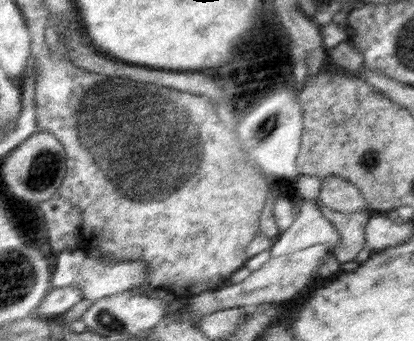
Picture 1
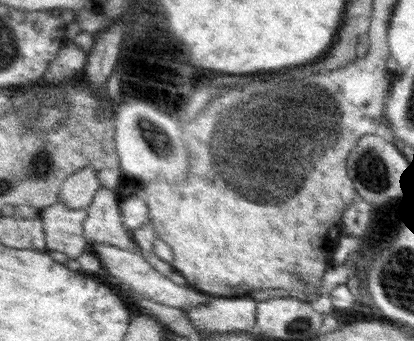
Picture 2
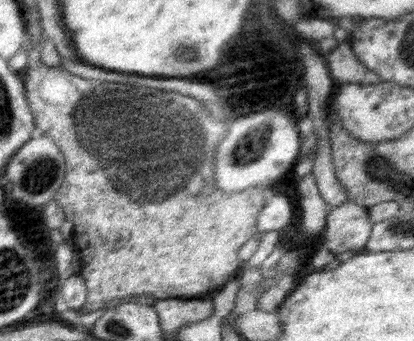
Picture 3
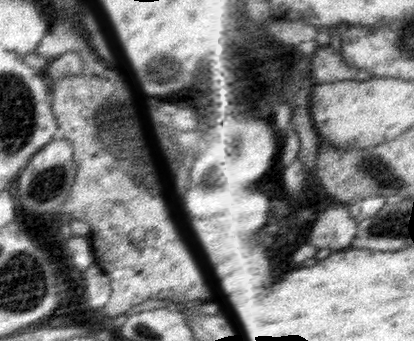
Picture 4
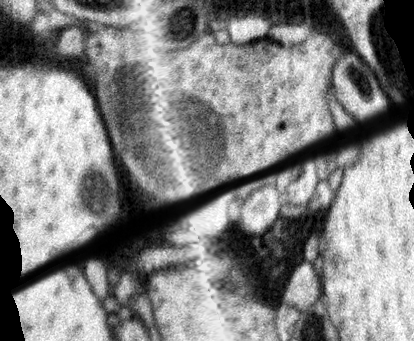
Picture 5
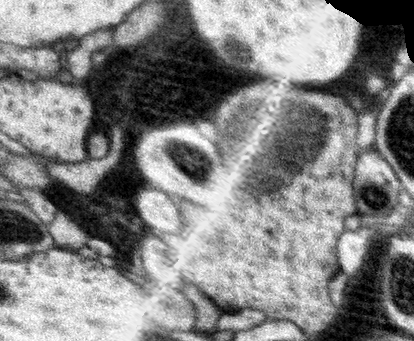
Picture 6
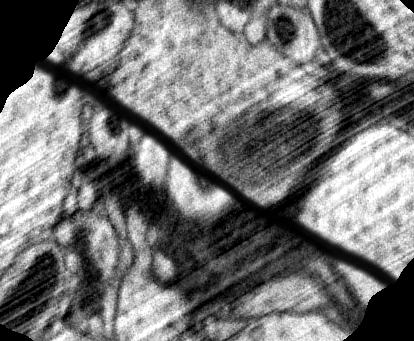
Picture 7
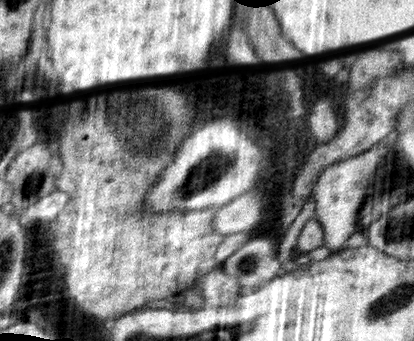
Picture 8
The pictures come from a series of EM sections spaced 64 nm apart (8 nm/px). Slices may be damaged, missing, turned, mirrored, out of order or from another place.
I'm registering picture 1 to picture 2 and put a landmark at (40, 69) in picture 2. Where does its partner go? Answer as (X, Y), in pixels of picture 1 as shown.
(373, 69)

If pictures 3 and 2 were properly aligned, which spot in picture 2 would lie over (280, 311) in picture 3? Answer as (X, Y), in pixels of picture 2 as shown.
(133, 311)

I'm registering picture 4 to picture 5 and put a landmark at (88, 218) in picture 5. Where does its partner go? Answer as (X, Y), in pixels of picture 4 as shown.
(180, 57)

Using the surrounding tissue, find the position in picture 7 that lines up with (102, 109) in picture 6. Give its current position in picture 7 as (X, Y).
(192, 280)

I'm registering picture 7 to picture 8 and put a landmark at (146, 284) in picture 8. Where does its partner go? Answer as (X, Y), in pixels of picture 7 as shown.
(136, 64)

